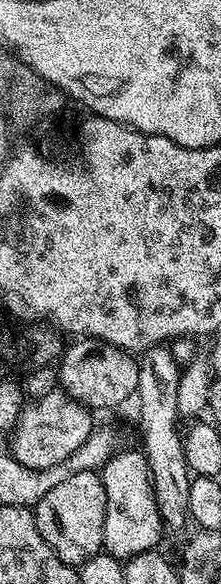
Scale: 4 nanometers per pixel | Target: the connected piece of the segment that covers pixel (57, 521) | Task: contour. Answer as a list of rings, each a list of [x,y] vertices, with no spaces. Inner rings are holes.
[[[95,470],[74,472],[66,481],[55,485],[34,506],[38,533],[55,549],[64,563],[79,565],[90,557],[101,554],[104,546],[104,522],[106,521],[106,489],[104,480]]]

